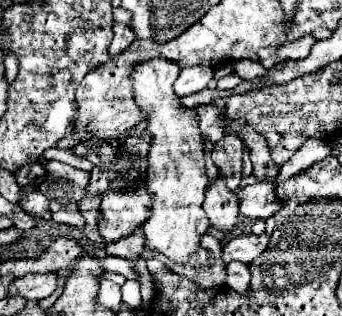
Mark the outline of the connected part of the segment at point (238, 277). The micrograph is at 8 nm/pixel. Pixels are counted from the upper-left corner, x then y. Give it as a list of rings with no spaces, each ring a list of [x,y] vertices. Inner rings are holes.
[[[233,262],[233,264],[227,264],[225,272],[227,272],[225,286],[239,292],[239,294],[245,294],[247,288],[249,288],[249,280],[251,280],[249,278],[251,276],[249,268],[245,264],[241,264],[241,262]]]

